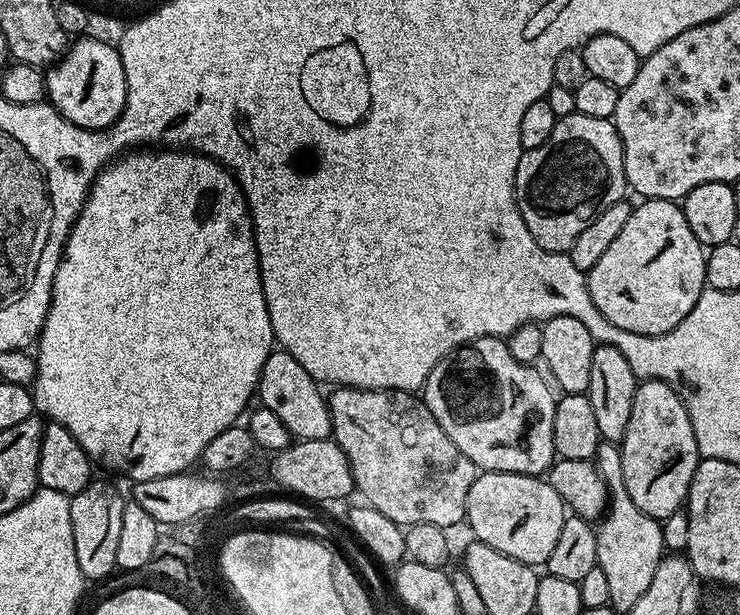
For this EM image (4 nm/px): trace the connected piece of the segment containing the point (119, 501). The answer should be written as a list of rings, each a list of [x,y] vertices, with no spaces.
[[[99,478],[93,479],[78,495],[71,497],[68,508],[68,520],[72,523],[71,551],[78,558],[78,566],[82,570],[85,581],[104,580],[111,572],[117,571],[116,559],[118,558],[118,534],[122,530],[122,510],[126,503],[125,497],[120,497],[120,492],[112,484],[103,484]]]

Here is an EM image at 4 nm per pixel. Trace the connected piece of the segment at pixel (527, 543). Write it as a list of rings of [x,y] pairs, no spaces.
[[[481,471],[470,486],[466,524],[472,527],[471,535],[523,564],[540,566],[548,561],[565,519],[562,498],[558,498],[547,479],[513,472]]]

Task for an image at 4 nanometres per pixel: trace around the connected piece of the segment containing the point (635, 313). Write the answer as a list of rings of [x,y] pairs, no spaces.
[[[644,200],[632,209],[626,227],[619,232],[618,238],[594,262],[594,266],[586,274],[586,283],[590,298],[604,317],[614,326],[622,330],[630,330],[643,336],[666,334],[678,326],[694,310],[694,302],[704,293],[704,261],[706,259],[705,245],[694,238],[694,230],[686,223],[684,209],[674,200]]]

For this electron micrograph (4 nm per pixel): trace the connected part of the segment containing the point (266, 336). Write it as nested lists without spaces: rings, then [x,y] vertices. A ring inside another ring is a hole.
[[[132,150],[101,168],[96,175],[96,181],[92,183],[92,188],[88,191],[88,198],[84,201],[82,210],[68,235],[68,241],[64,247],[64,257],[60,259],[60,265],[54,274],[52,301],[44,319],[44,328],[40,331],[38,337],[38,347],[34,352],[36,360],[35,382],[39,385],[37,395],[39,403],[45,411],[44,416],[49,421],[66,426],[66,430],[70,430],[70,434],[74,434],[78,446],[82,446],[85,456],[89,458],[104,456],[105,466],[113,468],[116,472],[121,472],[124,476],[129,476],[129,481],[135,482],[137,480],[149,480],[150,478],[162,478],[163,476],[177,476],[179,472],[188,472],[191,469],[191,464],[195,460],[197,463],[203,457],[206,446],[210,446],[210,442],[214,442],[214,438],[218,438],[218,434],[222,434],[222,430],[233,427],[239,421],[236,419],[240,415],[242,415],[241,417],[245,415],[244,407],[247,406],[248,399],[251,396],[253,399],[260,383],[260,372],[264,369],[266,358],[272,351],[274,351],[274,333],[268,307],[266,306],[266,298],[262,290],[260,263],[256,253],[256,235],[252,229],[252,216],[248,212],[248,203],[235,176],[223,164],[219,164],[217,160],[212,160],[209,156],[201,156],[199,152],[191,150]]]

